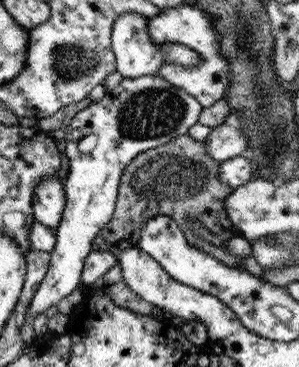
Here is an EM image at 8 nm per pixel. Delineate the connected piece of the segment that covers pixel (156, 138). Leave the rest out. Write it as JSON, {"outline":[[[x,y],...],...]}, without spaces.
{"outline":[[[160,74],[123,78],[115,89],[108,89],[101,99],[91,102],[88,107],[78,111],[64,127],[65,155],[69,159],[69,170],[64,186],[66,206],[62,220],[54,230],[56,245],[50,254],[49,270],[29,304],[25,324],[32,324],[37,314],[45,314],[52,305],[58,305],[59,301],[69,296],[82,284],[85,259],[91,254],[93,240],[109,223],[116,208],[118,185],[125,166],[128,166],[129,162],[140,153],[187,134],[188,129],[198,123],[202,108],[196,97],[176,85],[169,84],[169,81],[162,78]]]}

